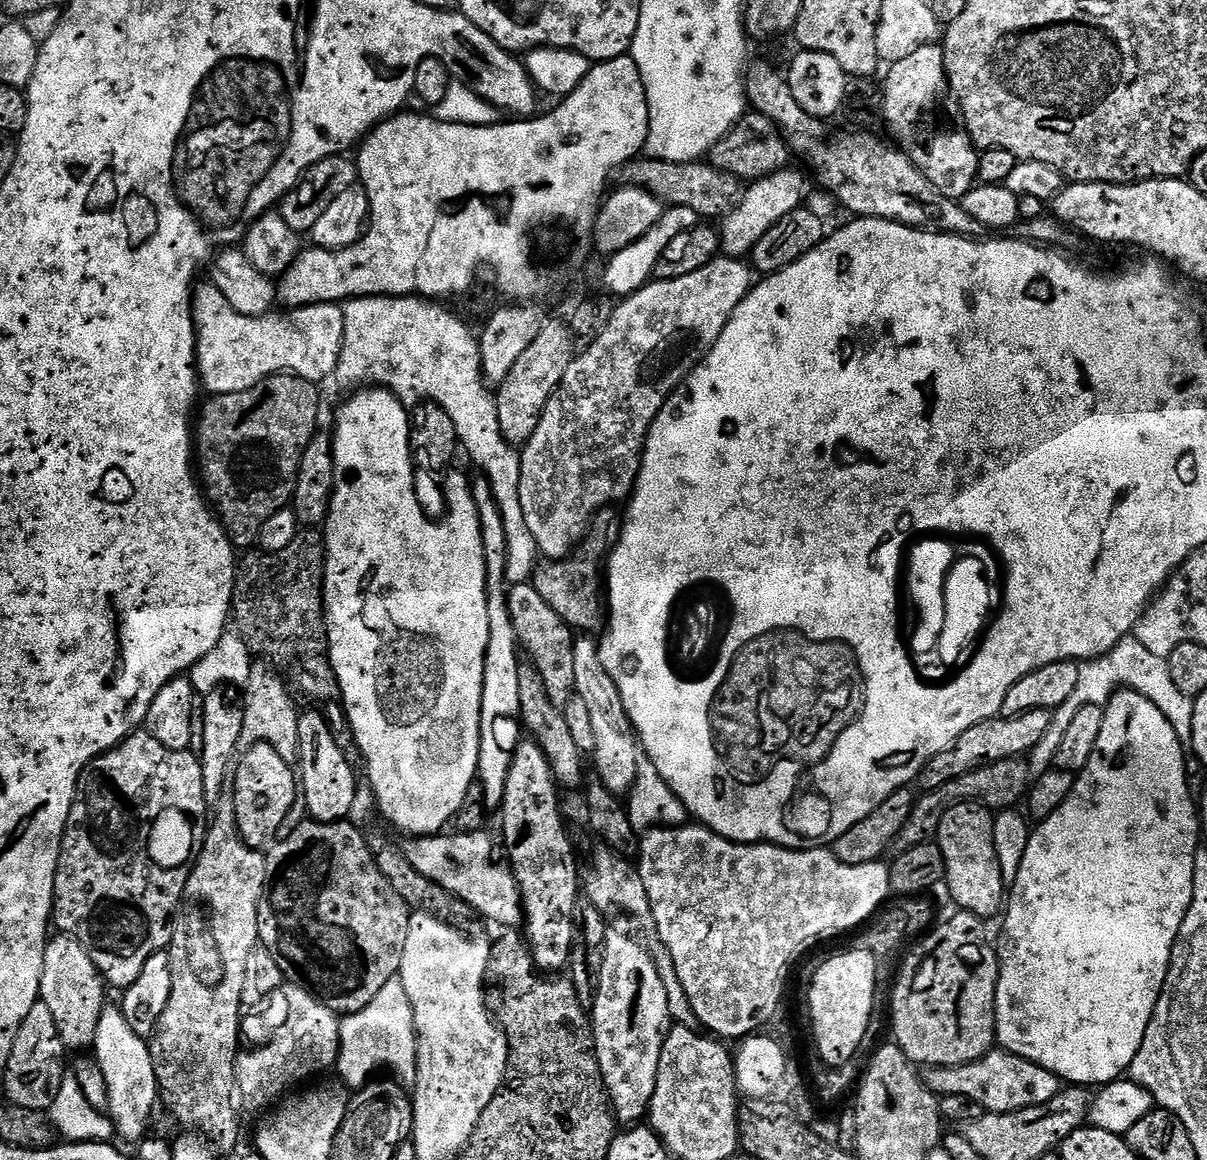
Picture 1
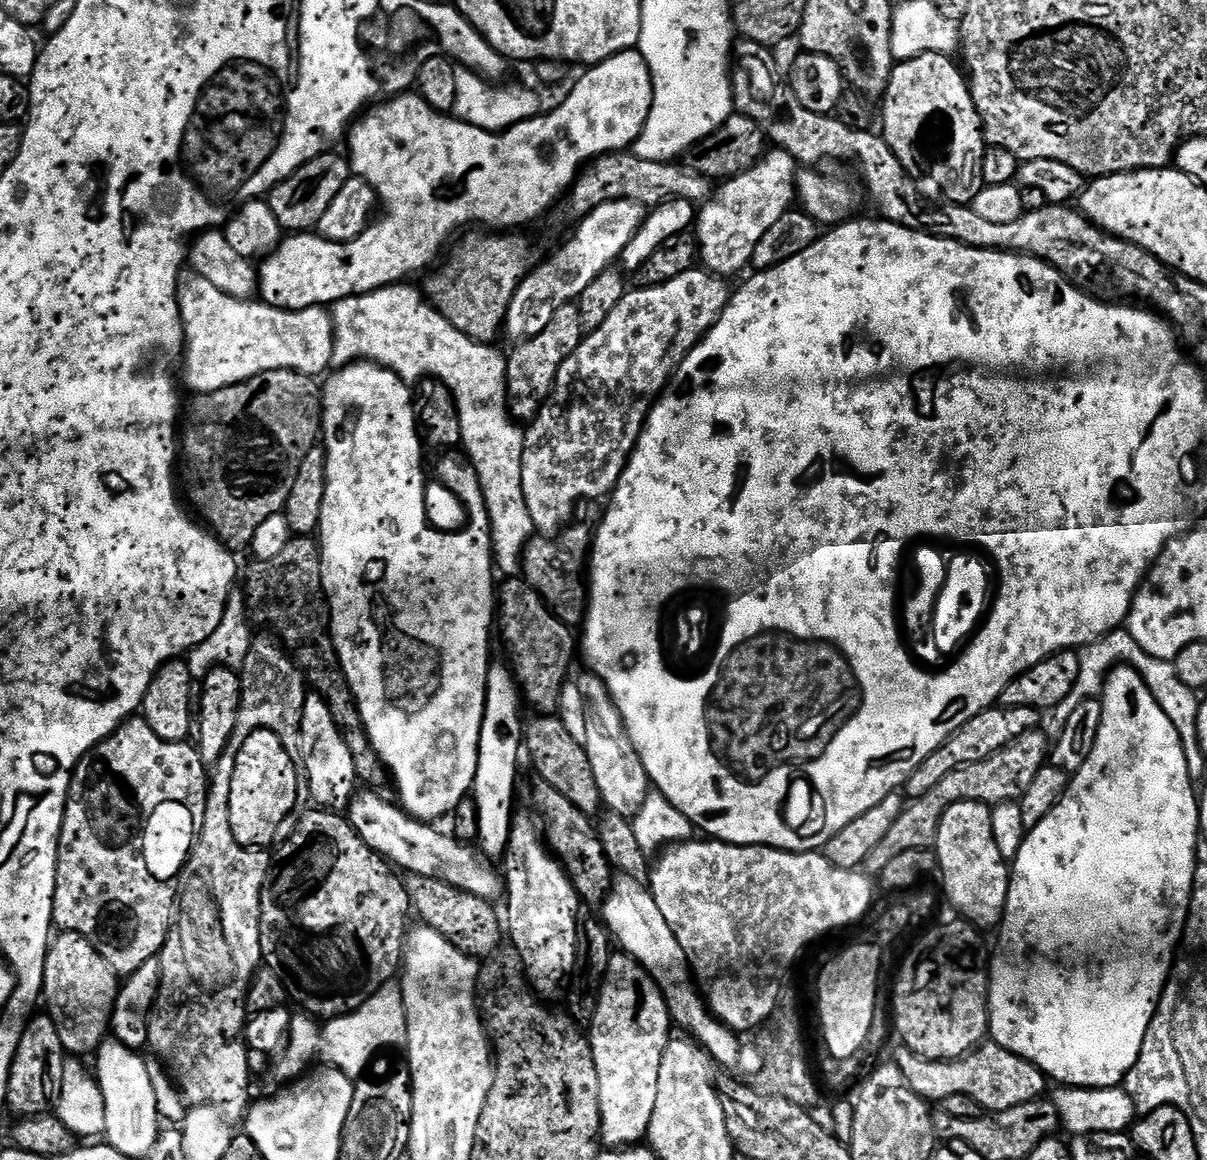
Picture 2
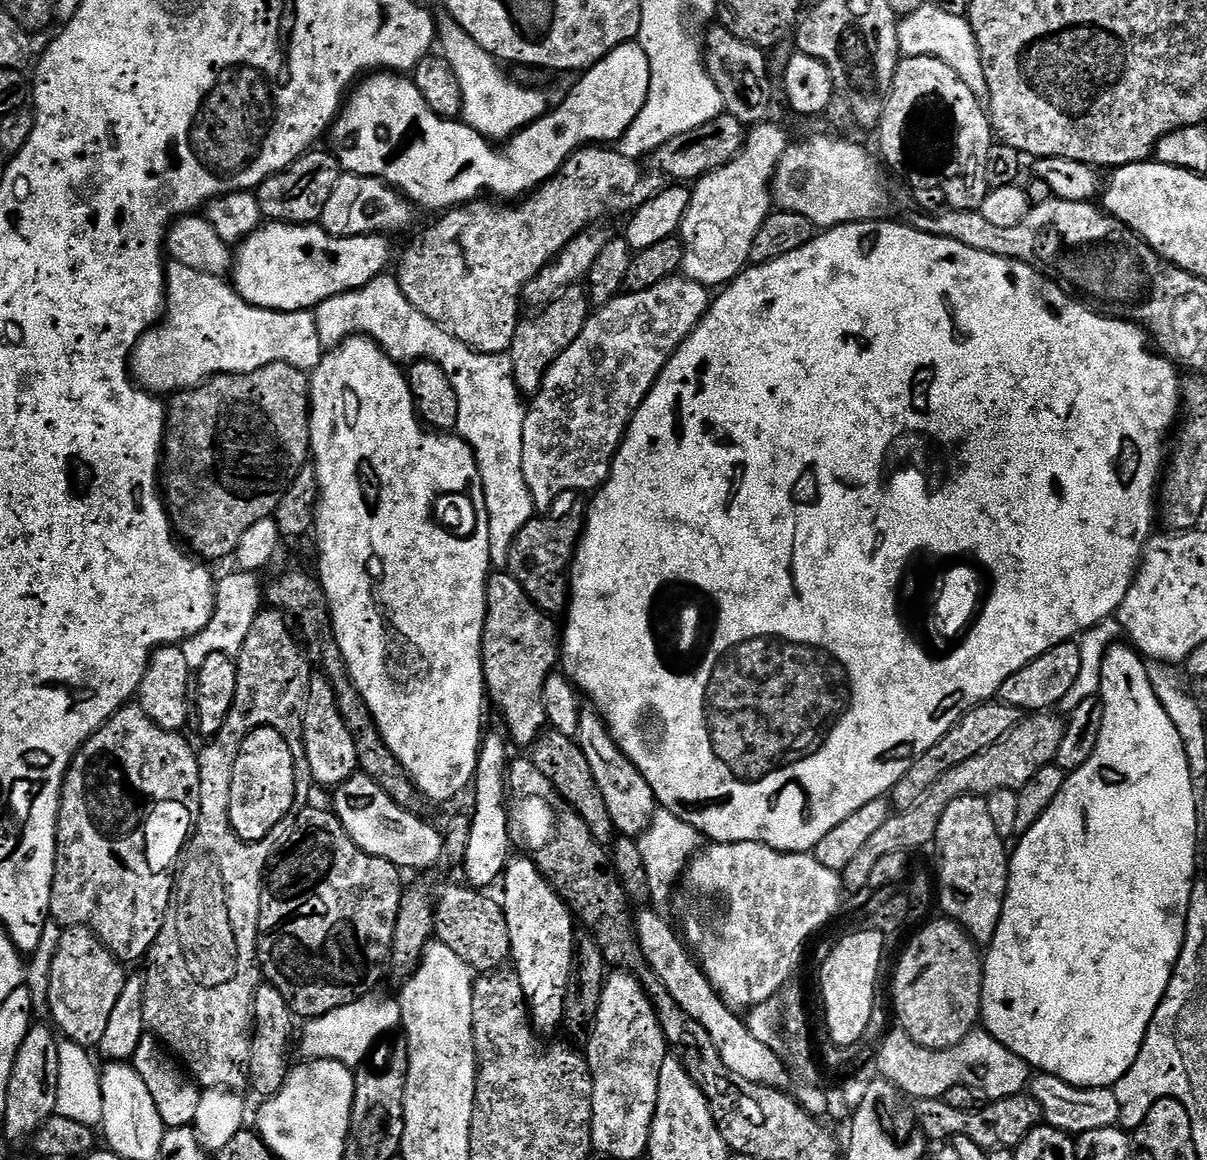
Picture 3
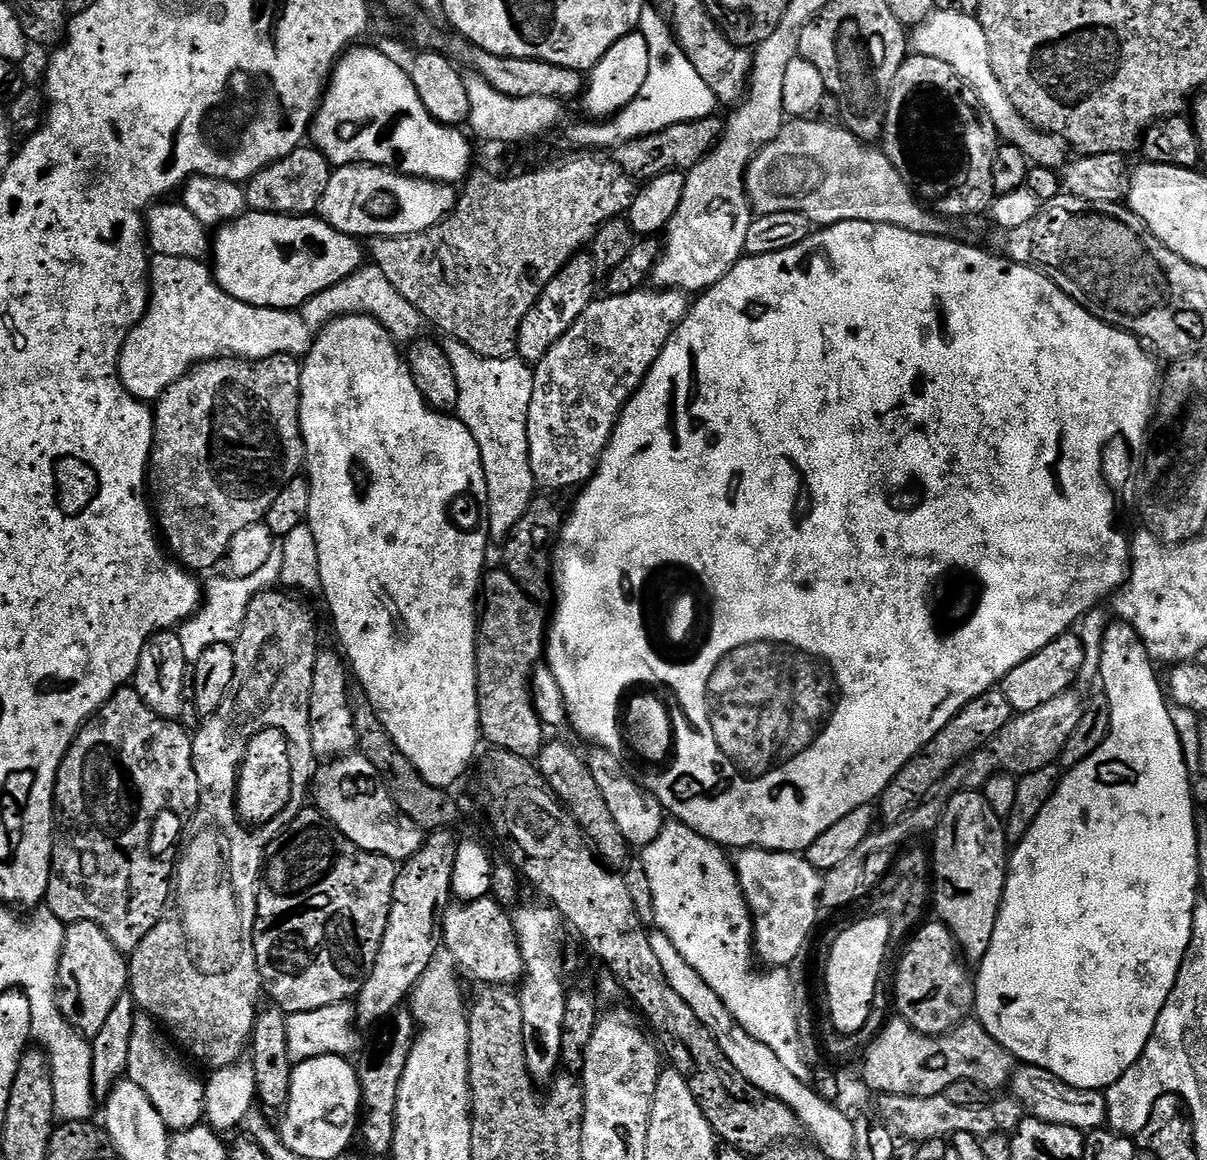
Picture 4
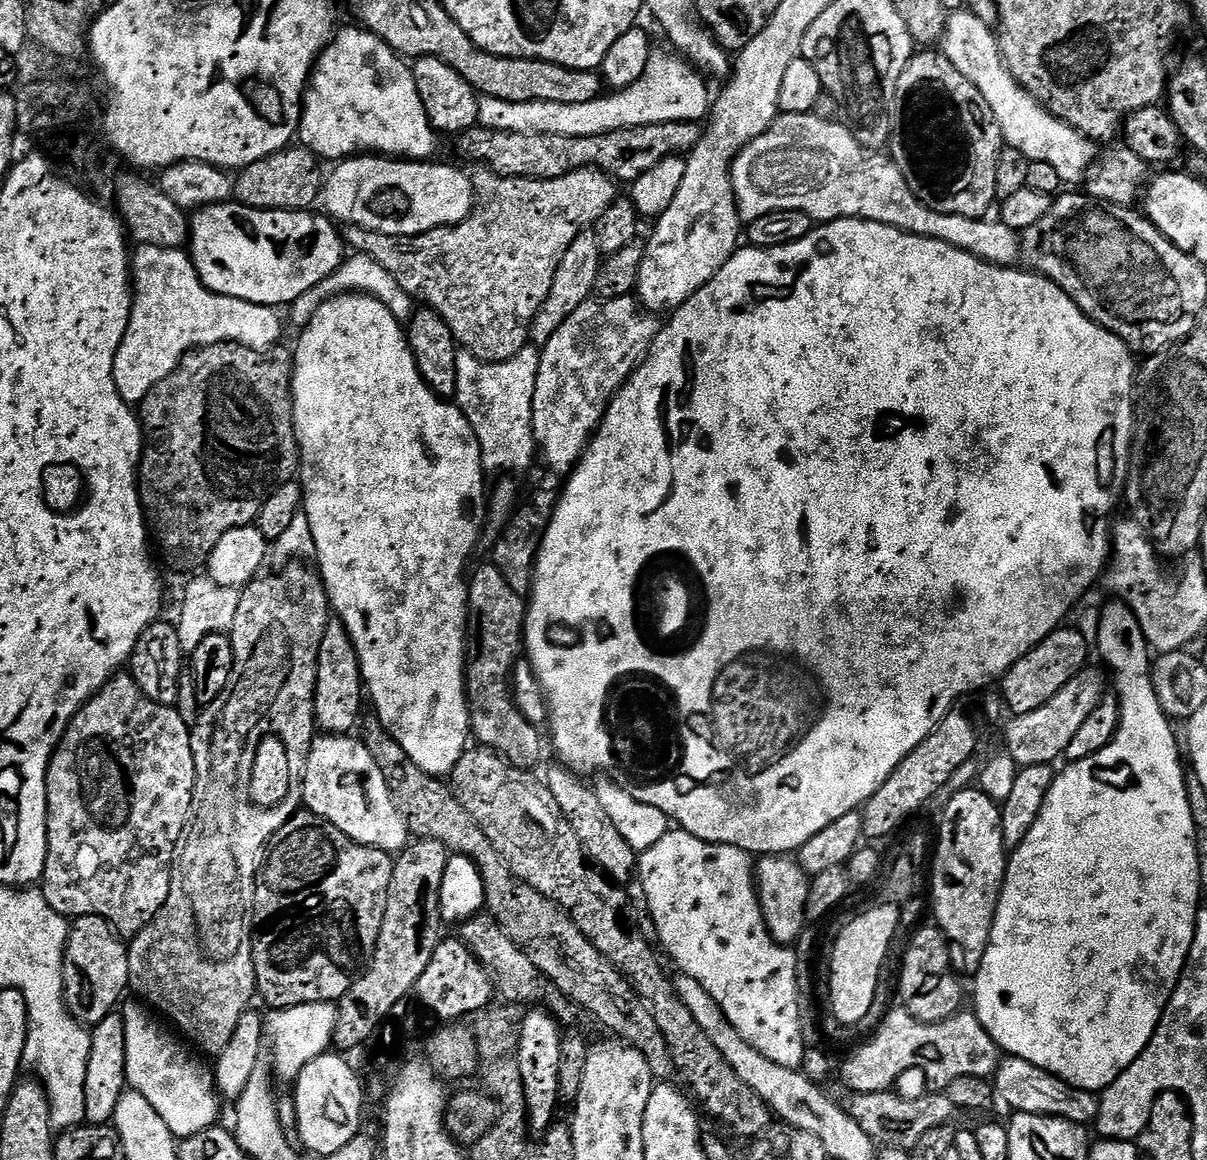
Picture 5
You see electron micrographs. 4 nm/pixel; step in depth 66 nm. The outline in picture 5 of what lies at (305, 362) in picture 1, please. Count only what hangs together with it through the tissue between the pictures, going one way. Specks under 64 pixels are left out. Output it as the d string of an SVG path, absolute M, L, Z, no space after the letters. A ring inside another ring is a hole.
M141 244L131 253L132 313L114 358L114 382L127 404L139 406L193 348L208 344L241 344L259 352L277 347L284 328L275 307L251 304L212 292L202 282L184 248ZM137 251L137 252L136 252Z

